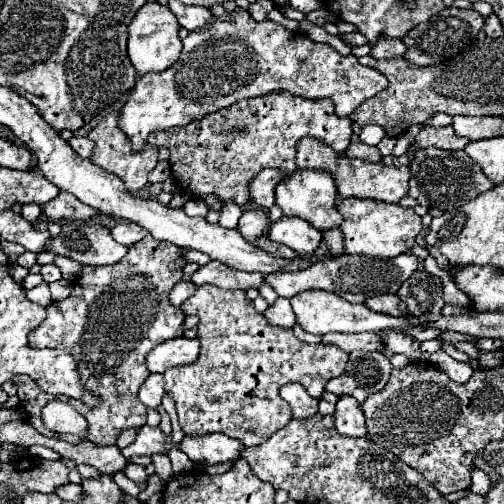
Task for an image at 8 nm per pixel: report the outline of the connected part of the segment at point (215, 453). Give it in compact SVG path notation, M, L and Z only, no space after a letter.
M198 435L198 437L184 437L180 443L180 449L194 461L202 465L216 465L216 463L234 463L240 459L240 453L244 451L244 443L222 435Z

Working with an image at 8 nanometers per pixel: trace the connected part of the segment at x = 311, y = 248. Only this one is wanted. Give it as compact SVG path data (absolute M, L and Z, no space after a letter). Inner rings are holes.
M282 217L270 225L268 239L282 243L300 255L308 255L318 249L322 233L300 217Z

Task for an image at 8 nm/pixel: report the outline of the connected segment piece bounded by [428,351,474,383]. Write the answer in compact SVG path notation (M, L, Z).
M444 351L432 353L428 361L430 361L434 367L442 369L442 371L444 371L452 381L456 381L456 383L466 383L466 381L472 377L472 373L474 373L468 363L460 363L460 361L456 361L456 359L452 359L450 355L446 355Z

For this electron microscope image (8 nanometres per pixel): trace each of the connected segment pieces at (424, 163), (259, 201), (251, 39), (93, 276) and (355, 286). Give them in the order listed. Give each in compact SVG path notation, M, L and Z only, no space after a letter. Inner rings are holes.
M418 149L414 159L410 161L412 177L410 177L410 197L414 197L420 205L438 207L442 211L460 209L470 199L478 197L484 191L490 191L494 185L484 177L478 163L468 159L464 151L444 151L444 149Z
M264 169L264 171L260 171L252 179L252 183L250 183L250 197L252 197L252 201L256 205L260 205L260 207L270 209L274 205L274 189L286 177L288 175L284 171L278 171L278 169Z
M238 9L234 21L218 21L214 17L212 27L190 33L184 39L184 49L180 59L168 71L160 75L138 77L128 101L120 109L118 127L132 141L132 151L140 151L146 143L146 137L152 131L160 131L160 129L166 131L172 127L188 125L194 119L200 119L212 111L228 107L246 97L258 97L272 91L288 91L304 99L330 99L334 103L334 111L338 117L350 117L362 105L362 101L378 95L382 89L386 89L386 85L388 81L382 73L360 65L354 55L342 57L326 43L316 43L304 33L288 31L274 21L258 23L250 17L248 11Z
M146 237L132 245L128 255L124 255L124 259L116 265L84 267L84 273L76 279L76 291L46 309L48 315L28 335L28 345L38 349L48 347L68 351L80 363L82 385L100 397L100 403L98 407L84 407L84 401L48 395L30 377L16 377L14 385L18 389L20 409L36 431L72 445L82 441L76 435L56 435L42 425L40 411L52 399L70 403L80 415L86 417L88 439L96 445L114 445L124 429L146 425L148 409L138 401L138 389L150 375L144 357L158 343L182 335L180 325L184 315L178 307L170 305L168 293L182 279L184 263L186 259L176 245Z
M340 255L334 259L324 259L300 271L282 271L266 277L266 283L274 287L280 297L294 297L296 293L308 289L324 289L344 297L350 303L364 303L366 297L380 293L396 293L400 285L418 269L420 259L416 255L398 255L394 259L374 259L364 255Z

